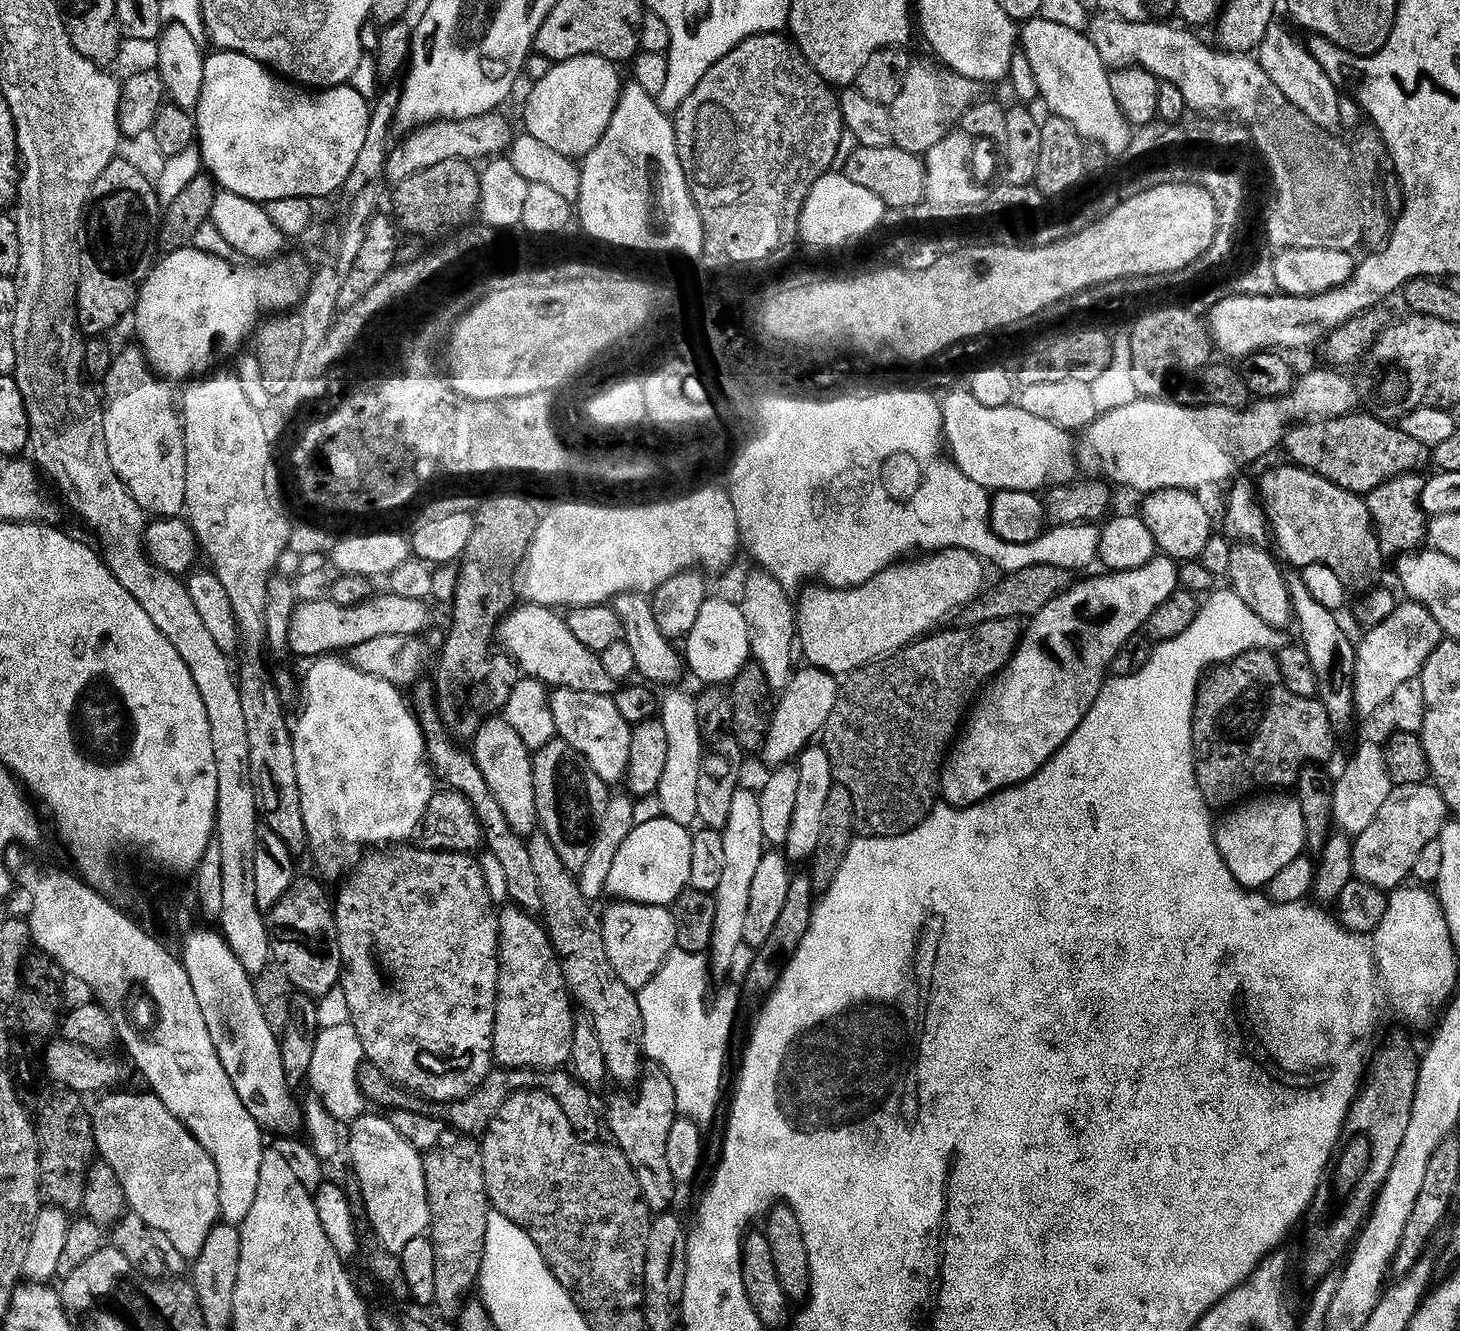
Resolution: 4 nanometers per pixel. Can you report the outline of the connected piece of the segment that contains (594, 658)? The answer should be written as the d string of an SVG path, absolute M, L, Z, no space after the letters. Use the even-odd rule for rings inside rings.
M529 603L515 607L497 625L496 640L525 677L537 680L545 687L603 696L615 695L618 690L618 681L603 669L599 653L586 650L555 609Z

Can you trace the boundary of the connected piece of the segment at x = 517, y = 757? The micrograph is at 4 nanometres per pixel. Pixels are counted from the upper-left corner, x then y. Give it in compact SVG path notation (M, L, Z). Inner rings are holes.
M503 718L487 720L471 743L470 751L476 759L478 770L482 770L482 778L486 778L486 786L490 786L490 794L494 794L498 806L502 806L506 822L520 837L531 836L538 828L533 753L522 742L522 738L518 738L518 732Z

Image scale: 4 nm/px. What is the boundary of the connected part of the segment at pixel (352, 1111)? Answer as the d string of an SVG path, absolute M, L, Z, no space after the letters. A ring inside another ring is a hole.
M351 1023L317 1033L313 1061L306 1082L313 1090L313 1097L340 1124L351 1124L365 1115L368 1103L358 1088L357 1080L358 1070L365 1060L361 1039Z

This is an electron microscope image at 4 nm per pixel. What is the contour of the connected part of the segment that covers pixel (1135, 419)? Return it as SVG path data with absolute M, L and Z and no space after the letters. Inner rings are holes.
M1330 370L1334 372L1308 372L1299 377L1296 381L1296 388L1288 396L1283 396L1277 400L1261 400L1253 403L1251 406L1241 410L1238 408L1187 408L1175 402L1167 404L1163 398L1155 400L1145 400L1139 398L1131 402L1128 406L1119 407L1116 410L1110 410L1100 414L1095 421L1082 432L1078 440L1078 464L1081 469L1084 468L1088 472L1104 471L1109 476L1107 479L1113 485L1121 484L1124 488L1133 488L1134 491L1140 492L1139 494L1147 494L1149 492L1157 492L1158 490L1186 490L1187 492L1199 493L1200 488L1212 488L1215 484L1227 485L1233 478L1239 477L1243 468L1248 468L1251 464L1259 462L1263 456L1271 454L1275 448L1279 449L1284 443L1284 435L1288 433L1288 429L1293 427L1297 422L1319 422L1322 420L1329 420L1330 418L1338 418L1339 416L1347 416L1350 412L1355 412L1361 407L1360 392L1343 376L1343 371Z

